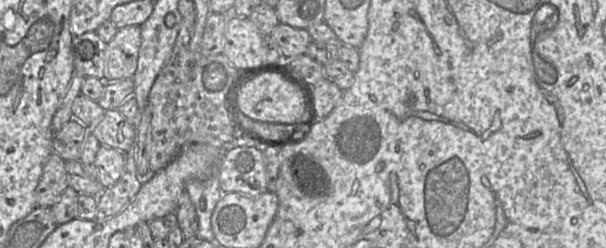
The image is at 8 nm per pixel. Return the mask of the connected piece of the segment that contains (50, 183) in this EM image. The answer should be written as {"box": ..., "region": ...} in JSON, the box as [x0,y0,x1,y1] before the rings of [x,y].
{"box":[36,153,69,208],"region":[[[52,153],[45,161],[36,188],[38,206],[51,208],[69,186],[65,163],[65,160],[56,153]]]}

